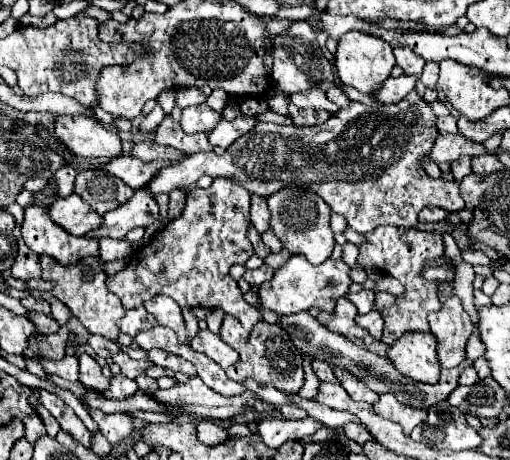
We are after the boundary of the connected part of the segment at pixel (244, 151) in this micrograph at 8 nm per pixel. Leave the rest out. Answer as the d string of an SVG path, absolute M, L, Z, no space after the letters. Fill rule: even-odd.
M413 90L397 104L367 106L351 102L317 126L257 122L253 132L237 138L223 156L217 156L215 152L191 154L181 164L161 170L145 188L153 194L169 194L195 184L201 176L229 176L233 184L261 198L269 198L281 188L311 190L359 234L367 234L381 224L409 228L415 226L415 216L423 206L439 206L449 212L465 208L465 202L459 196L459 182L431 178L417 166L419 158L431 150L435 140L435 114L429 102Z

